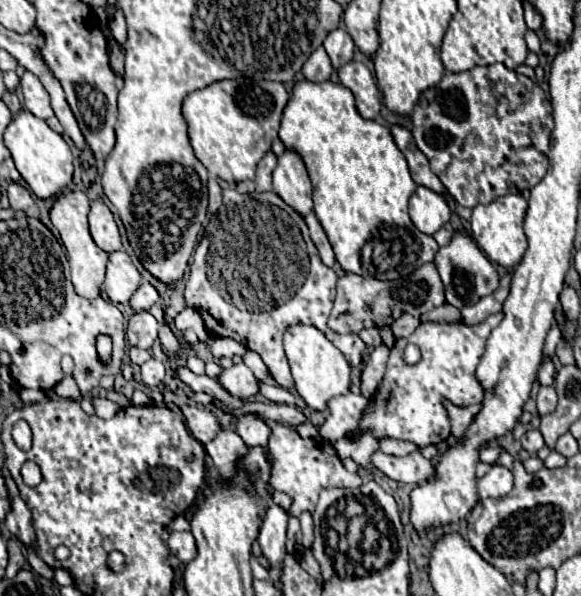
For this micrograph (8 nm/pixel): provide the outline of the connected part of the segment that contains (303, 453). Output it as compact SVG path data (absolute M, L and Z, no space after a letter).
M274 424L270 442L268 442L268 456L272 458L272 488L288 494L292 498L290 514L300 516L302 512L314 512L318 494L324 488L356 488L360 486L360 476L350 474L336 456L336 450L330 448L326 442L304 440L292 426Z

